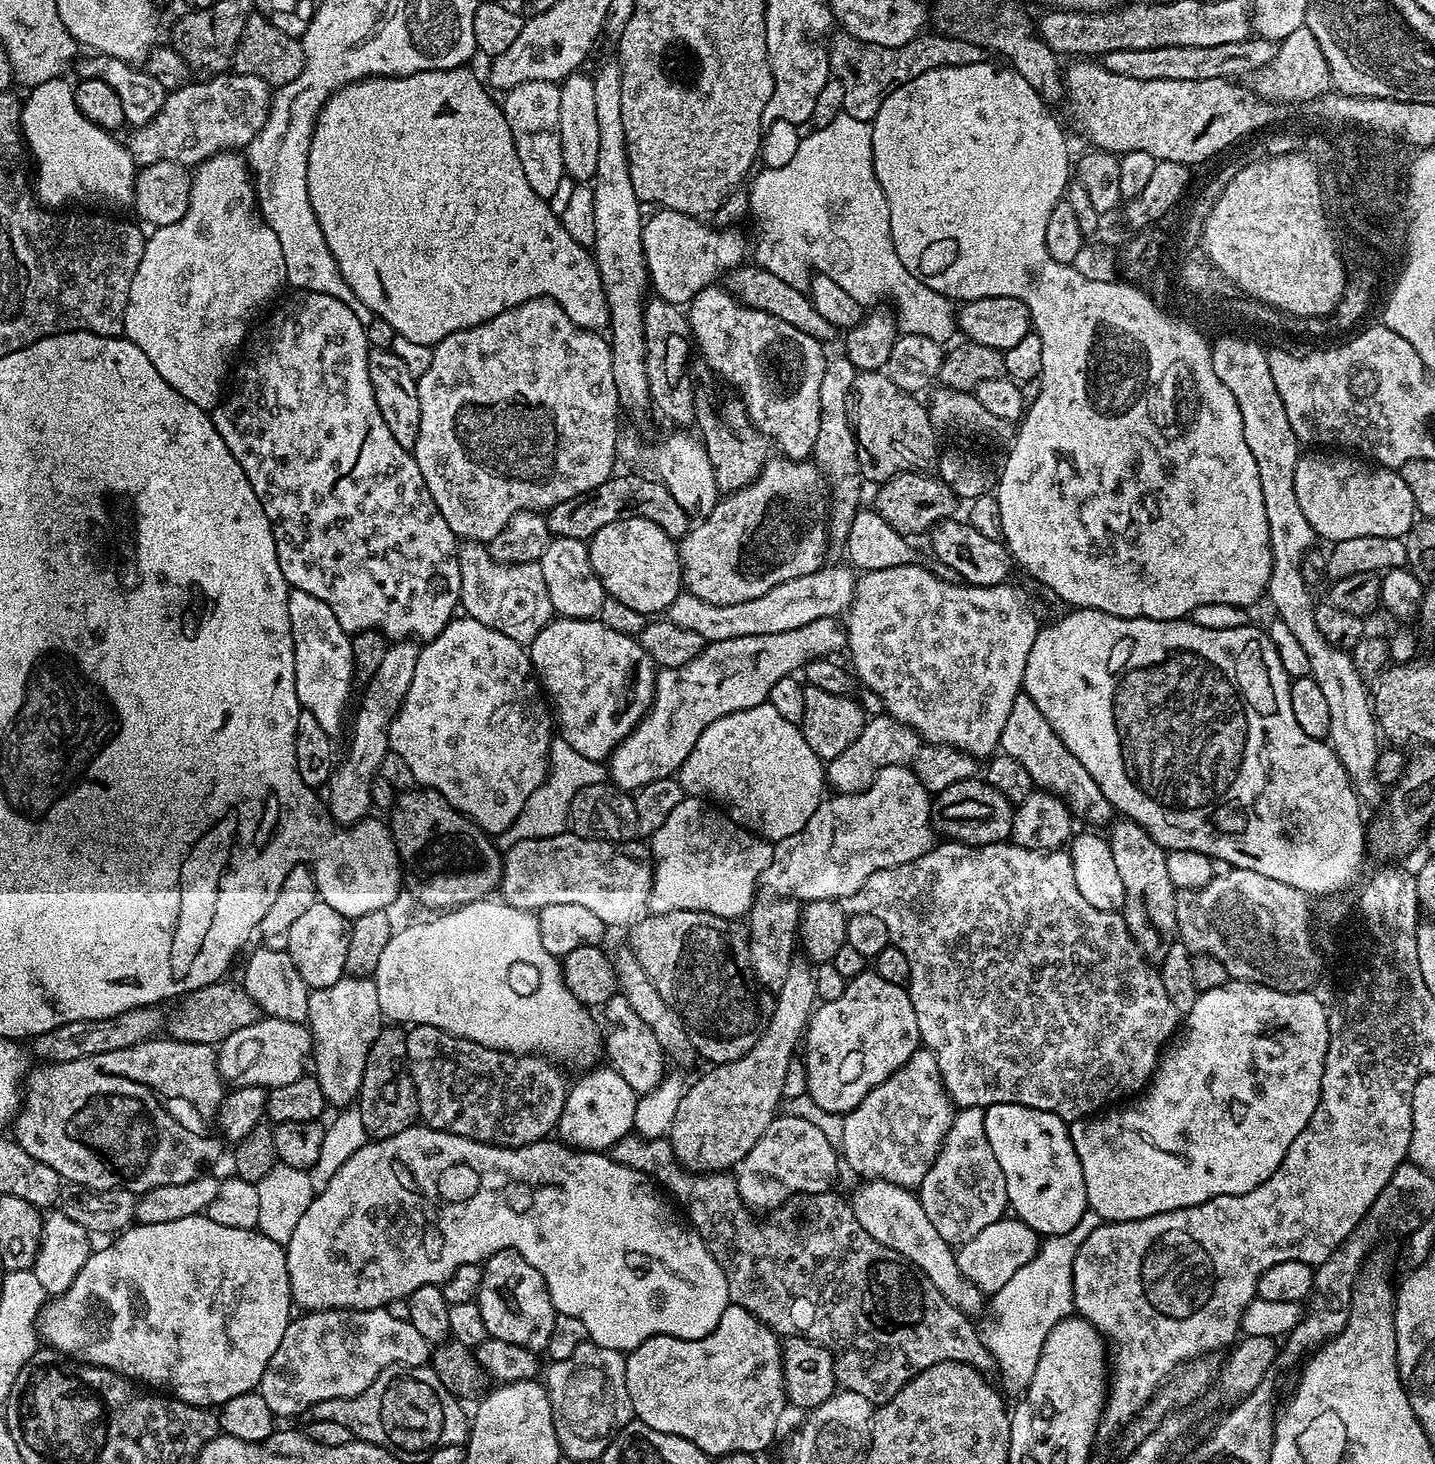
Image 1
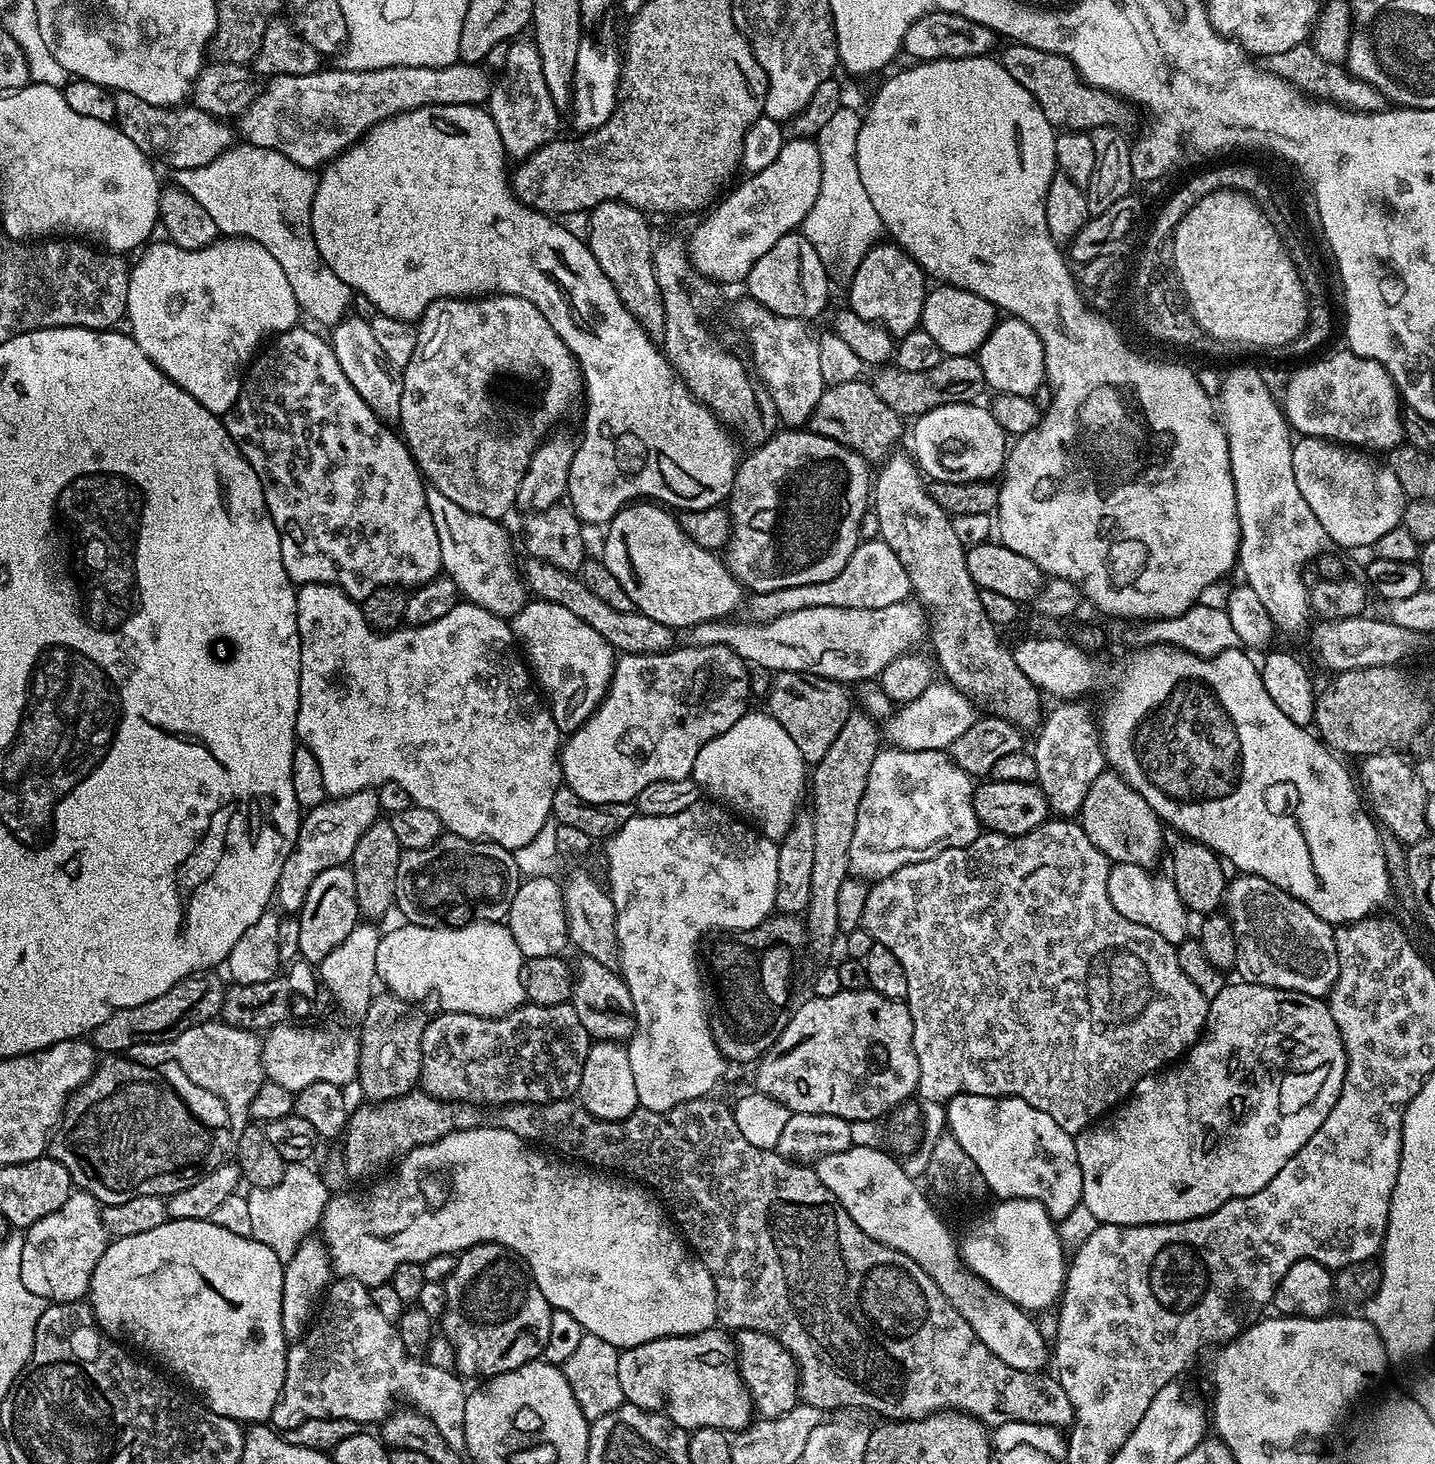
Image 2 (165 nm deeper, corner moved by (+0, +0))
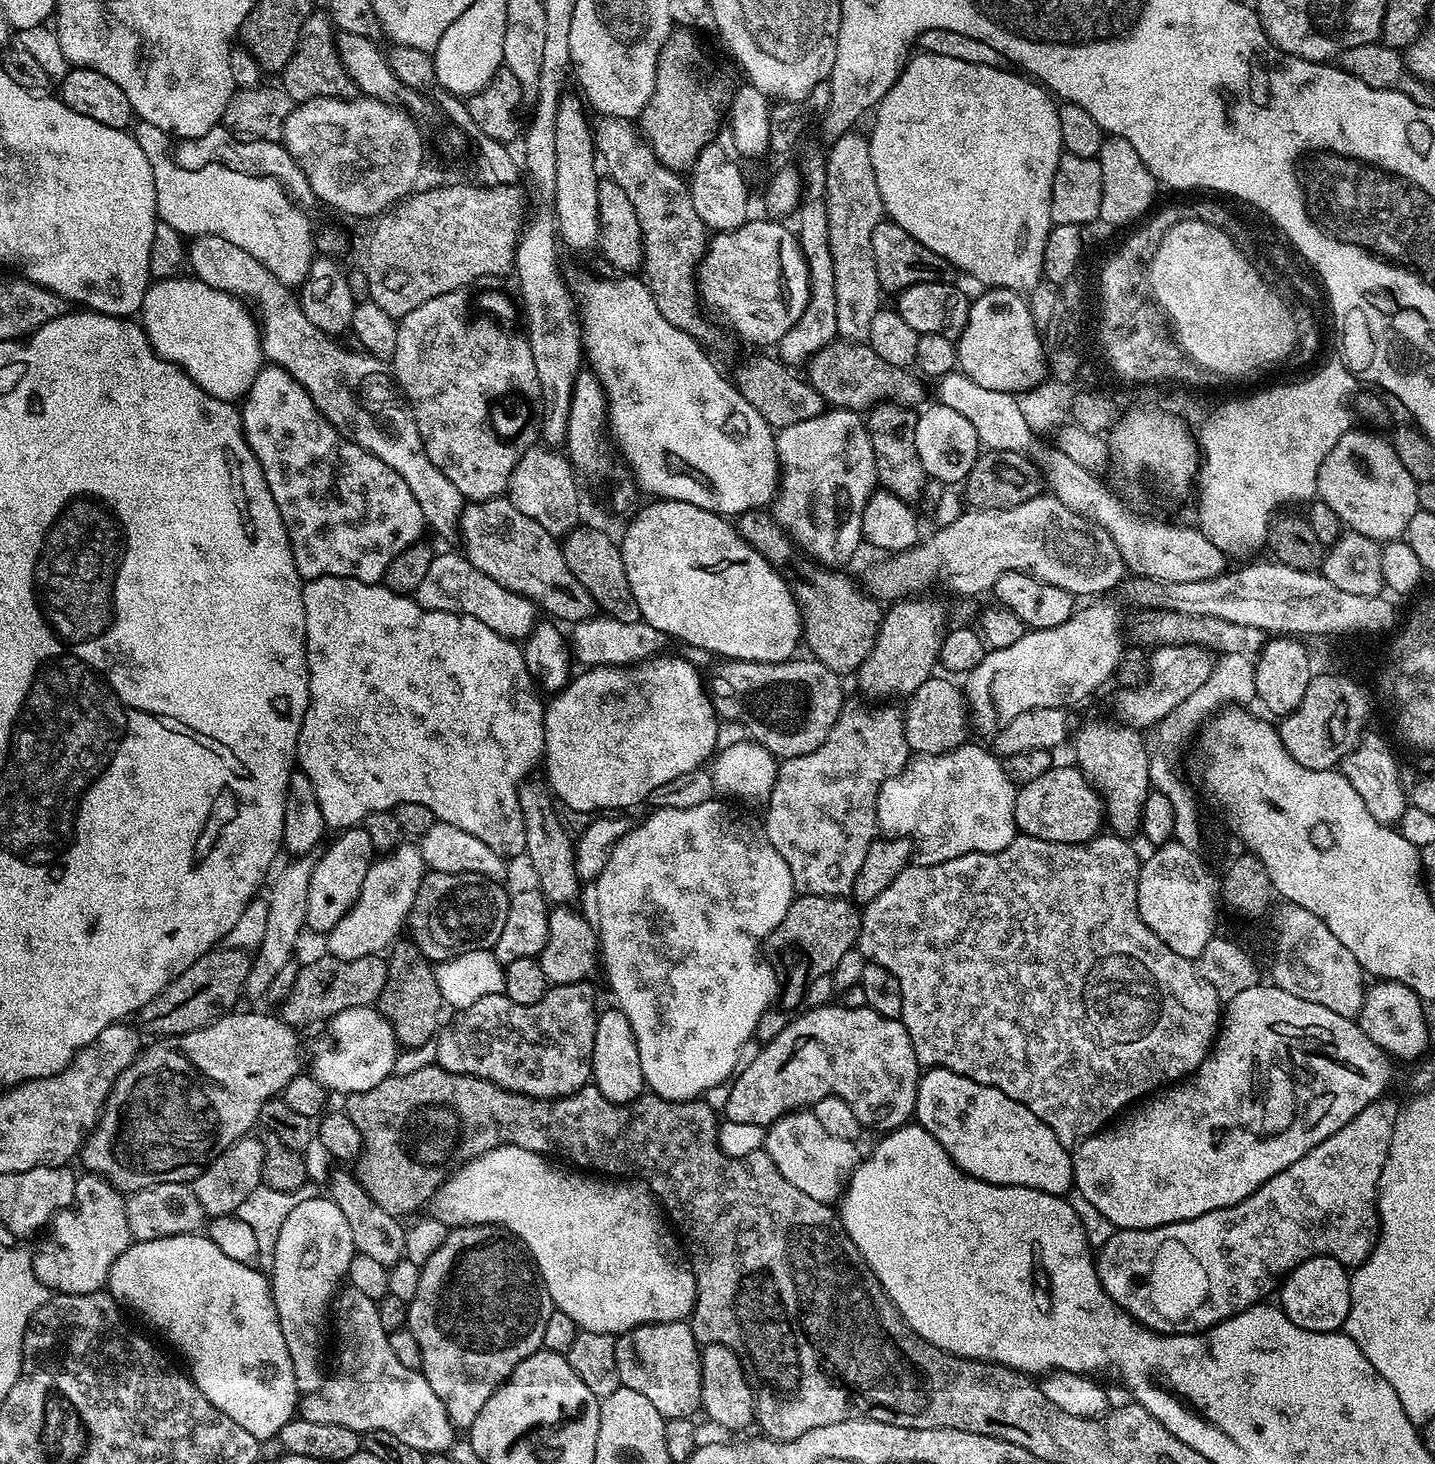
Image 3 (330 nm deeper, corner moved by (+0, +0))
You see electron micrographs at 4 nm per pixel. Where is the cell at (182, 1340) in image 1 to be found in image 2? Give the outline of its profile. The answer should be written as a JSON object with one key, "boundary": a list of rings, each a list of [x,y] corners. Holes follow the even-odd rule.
{"boundary":[[[167,1219],[166,1224],[158,1224],[154,1228],[141,1230],[129,1236],[121,1236],[113,1239],[109,1243],[108,1249],[102,1254],[98,1266],[92,1275],[92,1287],[90,1289],[90,1303],[93,1312],[96,1313],[96,1323],[113,1338],[123,1338],[125,1336],[129,1345],[137,1344],[140,1348],[145,1348],[153,1361],[161,1360],[173,1377],[181,1376],[187,1387],[193,1393],[202,1397],[203,1403],[212,1412],[222,1414],[226,1418],[239,1422],[247,1422],[249,1425],[262,1424],[271,1421],[272,1411],[276,1408],[276,1403],[281,1403],[286,1392],[286,1381],[289,1379],[288,1372],[288,1347],[290,1341],[284,1336],[283,1330],[283,1284],[285,1261],[280,1260],[278,1254],[266,1246],[259,1238],[251,1236],[239,1236],[231,1233],[230,1230],[223,1229],[216,1225],[212,1219],[208,1220],[176,1220]]]}

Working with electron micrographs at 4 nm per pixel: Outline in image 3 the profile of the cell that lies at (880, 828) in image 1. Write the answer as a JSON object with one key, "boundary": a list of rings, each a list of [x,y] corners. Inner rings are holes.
{"boundary":[[[965,742],[941,756],[913,755],[897,776],[891,776],[880,785],[880,797],[876,800],[877,821],[881,825],[888,824],[892,834],[913,834],[920,828],[920,844],[918,840],[914,852],[916,864],[941,864],[971,852],[1001,852],[1018,835],[1014,818],[1017,785],[1006,778],[1003,763],[989,749],[988,753],[972,743]]]}

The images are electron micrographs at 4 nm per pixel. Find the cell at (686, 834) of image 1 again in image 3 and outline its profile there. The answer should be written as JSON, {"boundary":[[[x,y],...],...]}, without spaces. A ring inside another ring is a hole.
{"boundary":[[[713,798],[689,808],[657,808],[649,811],[649,816],[641,824],[637,823],[613,846],[602,874],[594,881],[594,920],[598,925],[598,952],[602,957],[602,972],[604,970],[608,975],[608,984],[616,995],[615,1003],[626,1014],[626,1018],[630,1018],[630,1026],[638,1042],[638,1058],[642,1058],[642,1074],[647,1091],[662,1100],[676,1103],[703,1097],[712,1087],[728,1078],[742,1044],[757,1035],[756,1027],[759,1026],[764,1011],[775,1002],[776,992],[778,996],[777,973],[762,955],[761,945],[780,925],[782,918],[786,918],[796,892],[790,878],[790,866],[786,866],[786,858],[782,858],[782,854],[774,850],[763,827],[756,825],[755,828],[750,821],[743,820],[734,809],[727,808],[723,803],[727,804],[723,799]]]}

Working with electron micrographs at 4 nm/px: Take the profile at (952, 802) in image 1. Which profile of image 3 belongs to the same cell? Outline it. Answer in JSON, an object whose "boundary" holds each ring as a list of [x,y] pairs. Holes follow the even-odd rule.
{"boundary":[[[1054,766],[1034,782],[1019,785],[1014,802],[1016,827],[1025,836],[1055,844],[1087,844],[1105,827],[1104,802],[1075,766]]]}

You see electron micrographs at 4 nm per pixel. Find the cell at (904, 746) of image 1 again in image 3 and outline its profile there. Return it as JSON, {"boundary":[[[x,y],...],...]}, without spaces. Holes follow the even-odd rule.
{"boundary":[[[1088,602],[1084,609],[1073,611],[1071,620],[1062,622],[1062,626],[1054,626],[1053,628],[1037,628],[1035,630],[1025,631],[1024,636],[1018,639],[1018,642],[1011,643],[1010,646],[1002,646],[1001,648],[993,648],[985,651],[984,657],[978,666],[974,666],[971,672],[967,673],[965,684],[962,684],[964,699],[970,713],[970,724],[973,729],[976,728],[980,732],[989,732],[995,734],[1001,732],[1008,723],[1014,718],[1018,718],[1018,714],[1026,714],[1035,708],[1064,708],[1068,704],[1076,704],[1079,700],[1084,700],[1091,694],[1095,688],[1103,686],[1107,680],[1111,681],[1116,675],[1116,669],[1120,667],[1120,657],[1126,651],[1126,643],[1124,644],[1124,636],[1120,633],[1120,612],[1112,604],[1092,604],[1096,602]]]}

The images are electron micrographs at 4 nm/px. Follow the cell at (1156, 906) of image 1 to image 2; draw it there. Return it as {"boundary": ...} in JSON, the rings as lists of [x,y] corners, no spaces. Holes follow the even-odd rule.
{"boundary":[[[1115,770],[1098,774],[1086,794],[1086,802],[1080,808],[1078,822],[1090,842],[1094,842],[1094,846],[1098,846],[1109,861],[1117,864],[1152,866],[1164,848],[1166,828],[1160,817],[1150,802],[1146,802],[1146,798],[1142,798],[1142,794],[1131,788]]]}

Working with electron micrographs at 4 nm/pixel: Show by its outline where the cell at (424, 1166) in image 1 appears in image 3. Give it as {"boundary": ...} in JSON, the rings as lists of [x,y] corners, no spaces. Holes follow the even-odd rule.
{"boundary":[[[501,1144],[500,1147],[492,1148],[486,1154],[467,1161],[437,1188],[434,1197],[434,1205],[436,1204],[434,1217],[438,1222],[447,1226],[499,1225],[510,1232],[513,1237],[518,1238],[518,1236],[521,1236],[525,1240],[523,1243],[526,1245],[527,1255],[531,1257],[535,1267],[538,1269],[538,1275],[543,1283],[545,1292],[548,1294],[549,1301],[555,1302],[560,1296],[559,1311],[570,1314],[570,1318],[576,1324],[577,1329],[586,1332],[619,1334],[621,1332],[629,1332],[632,1328],[637,1328],[639,1324],[665,1324],[671,1320],[684,1320],[691,1313],[692,1307],[696,1305],[696,1283],[691,1271],[685,1265],[683,1268],[682,1265],[676,1264],[675,1258],[668,1253],[668,1244],[664,1241],[665,1221],[662,1219],[662,1208],[656,1197],[648,1189],[648,1185],[643,1182],[617,1182],[612,1178],[597,1179],[595,1175],[581,1174],[576,1170],[563,1172],[562,1169],[555,1168],[555,1166],[560,1167],[553,1163],[551,1159],[541,1156],[539,1152],[522,1150],[513,1144]]]}

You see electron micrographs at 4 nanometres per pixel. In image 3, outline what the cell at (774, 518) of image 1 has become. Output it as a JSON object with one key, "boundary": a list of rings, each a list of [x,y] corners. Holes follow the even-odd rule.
{"boundary":[[[832,408],[804,422],[779,429],[776,462],[780,465],[774,519],[805,556],[825,566],[844,566],[862,548],[860,511],[877,487],[874,446],[861,413]]]}

